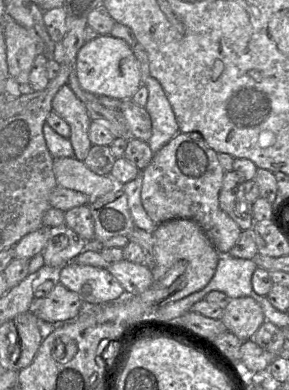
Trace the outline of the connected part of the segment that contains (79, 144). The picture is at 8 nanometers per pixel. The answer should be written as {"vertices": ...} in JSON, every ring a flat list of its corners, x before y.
{"vertices":[[66,84,54,96,52,109,69,124,69,139,74,149,74,157,84,161,92,146,88,135,92,120,84,103,75,95,69,84]]}

